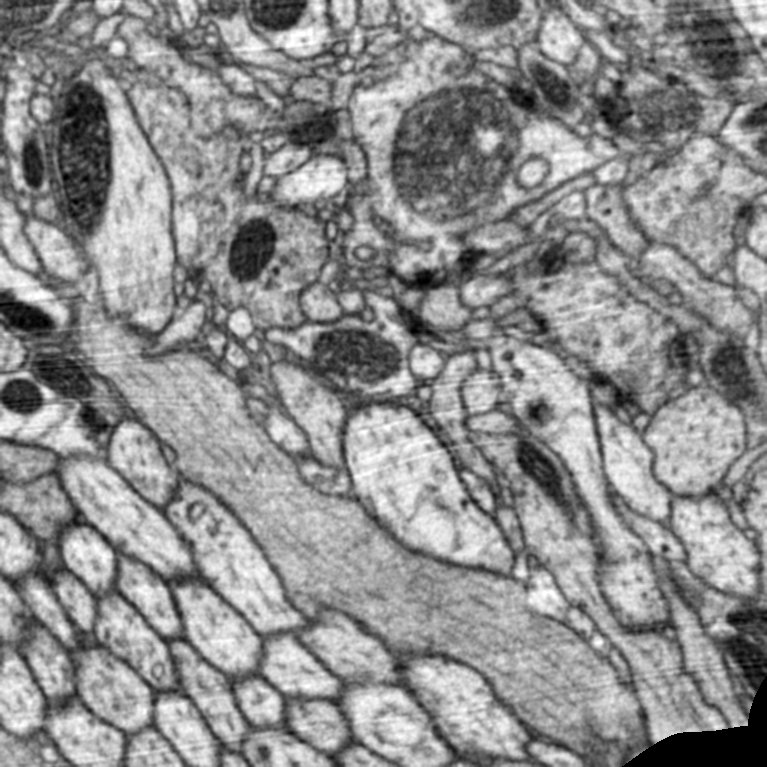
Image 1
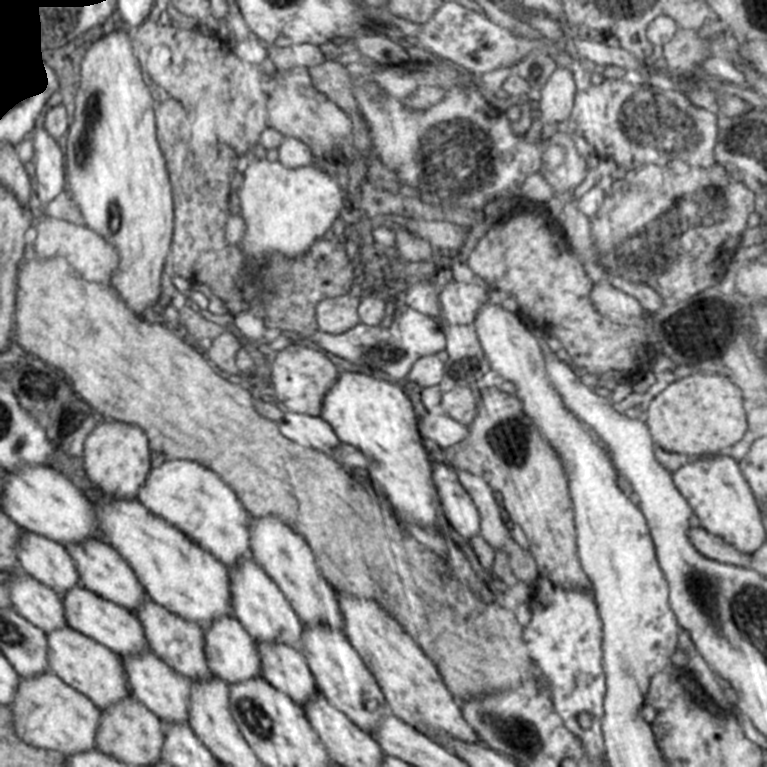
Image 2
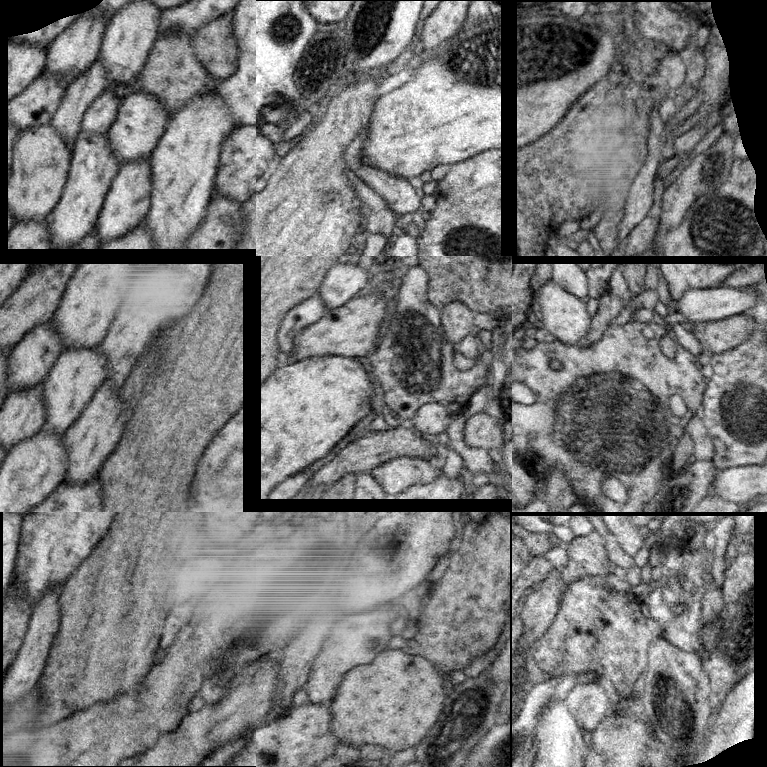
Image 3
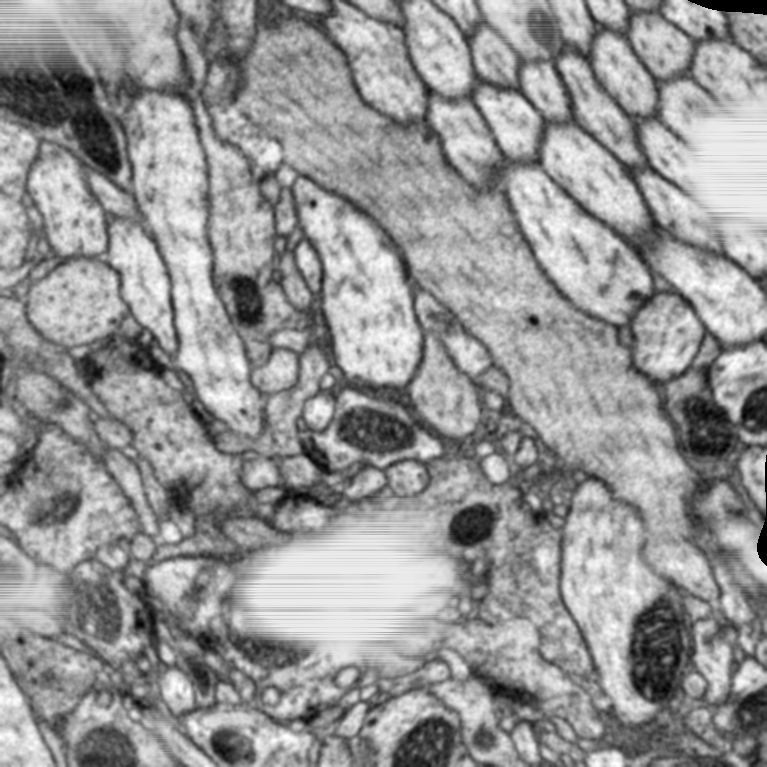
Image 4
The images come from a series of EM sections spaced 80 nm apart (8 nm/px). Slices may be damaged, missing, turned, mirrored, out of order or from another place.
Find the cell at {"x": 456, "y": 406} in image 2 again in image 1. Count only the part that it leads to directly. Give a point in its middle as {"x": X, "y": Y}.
{"x": 480, "y": 392}

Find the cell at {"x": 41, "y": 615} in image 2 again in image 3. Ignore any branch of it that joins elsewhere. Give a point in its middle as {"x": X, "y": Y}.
{"x": 95, "y": 122}

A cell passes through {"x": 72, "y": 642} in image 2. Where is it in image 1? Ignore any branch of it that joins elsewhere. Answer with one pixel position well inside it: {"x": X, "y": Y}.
{"x": 113, "y": 691}

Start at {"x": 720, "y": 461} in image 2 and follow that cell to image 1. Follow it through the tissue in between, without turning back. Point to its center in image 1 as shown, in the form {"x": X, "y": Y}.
{"x": 721, "y": 556}

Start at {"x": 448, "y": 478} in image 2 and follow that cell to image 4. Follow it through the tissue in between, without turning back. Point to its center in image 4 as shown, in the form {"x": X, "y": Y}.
{"x": 306, "y": 261}

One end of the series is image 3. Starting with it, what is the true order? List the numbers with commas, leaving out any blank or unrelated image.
3, 1, 4, 2

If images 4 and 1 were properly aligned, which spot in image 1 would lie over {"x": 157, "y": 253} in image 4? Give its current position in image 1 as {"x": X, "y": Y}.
{"x": 622, "y": 497}

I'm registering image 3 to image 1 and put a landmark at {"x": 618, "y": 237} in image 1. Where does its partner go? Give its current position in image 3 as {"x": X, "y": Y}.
{"x": 556, "y": 569}

